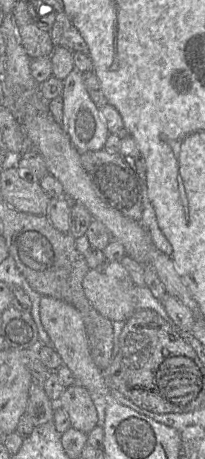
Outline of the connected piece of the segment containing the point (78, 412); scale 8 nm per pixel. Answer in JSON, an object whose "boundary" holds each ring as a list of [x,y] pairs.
{"boundary":[[[81,384],[66,387],[57,404],[66,411],[71,427],[88,434],[98,425],[91,393]]]}

